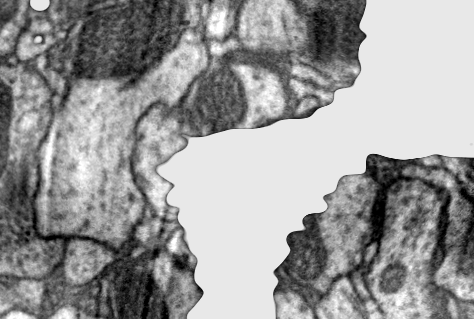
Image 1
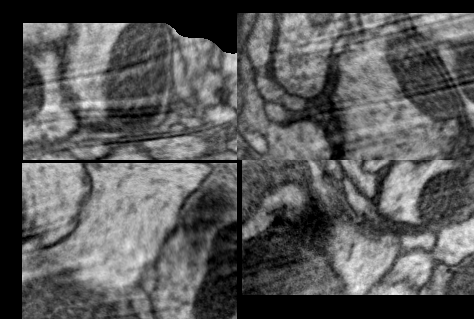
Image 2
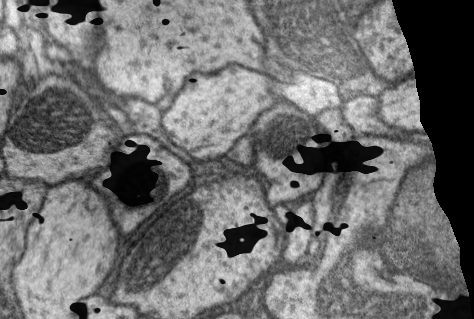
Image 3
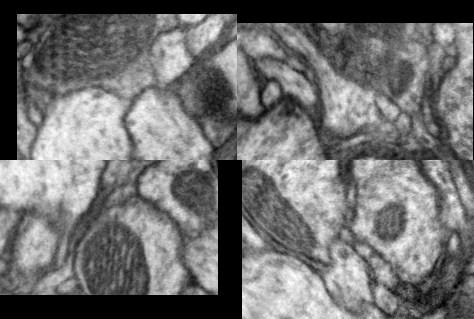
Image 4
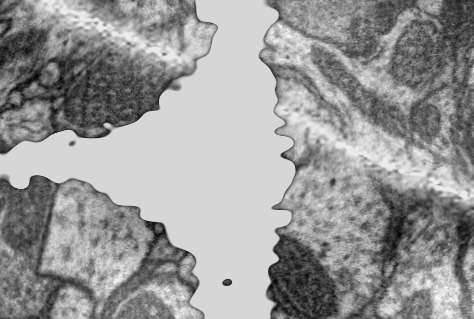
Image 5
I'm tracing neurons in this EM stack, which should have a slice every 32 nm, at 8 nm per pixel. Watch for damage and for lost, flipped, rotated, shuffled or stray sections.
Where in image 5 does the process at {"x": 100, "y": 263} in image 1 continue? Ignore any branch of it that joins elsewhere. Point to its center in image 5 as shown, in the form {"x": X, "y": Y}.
{"x": 72, "y": 311}

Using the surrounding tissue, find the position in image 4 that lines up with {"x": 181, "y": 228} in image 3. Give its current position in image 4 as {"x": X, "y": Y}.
{"x": 257, "y": 190}

